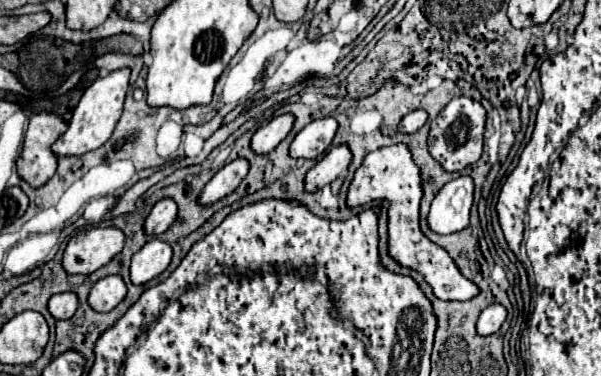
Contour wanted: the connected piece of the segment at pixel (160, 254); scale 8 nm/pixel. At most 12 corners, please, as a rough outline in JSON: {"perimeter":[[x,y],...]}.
{"perimeter":[[147,241],[131,259],[135,285],[155,279],[171,263],[173,249]]}

